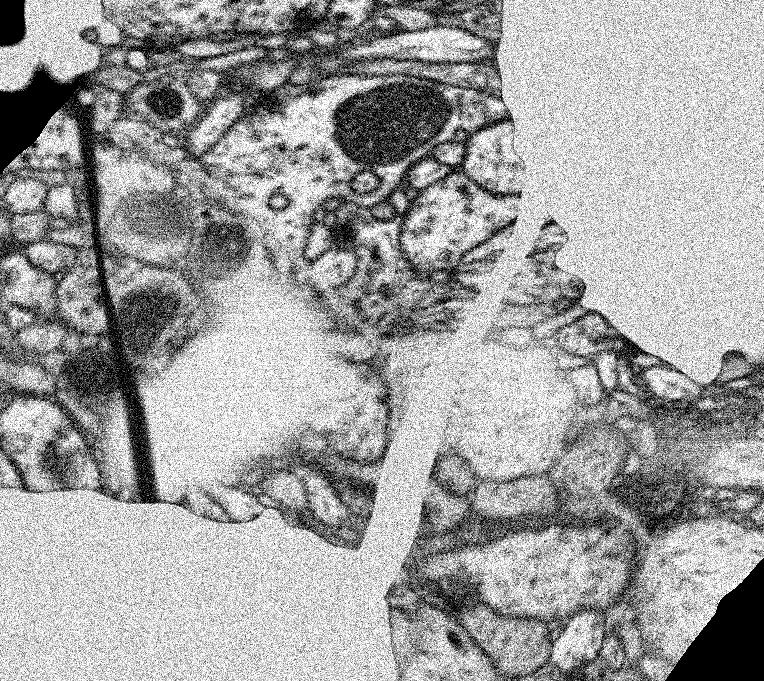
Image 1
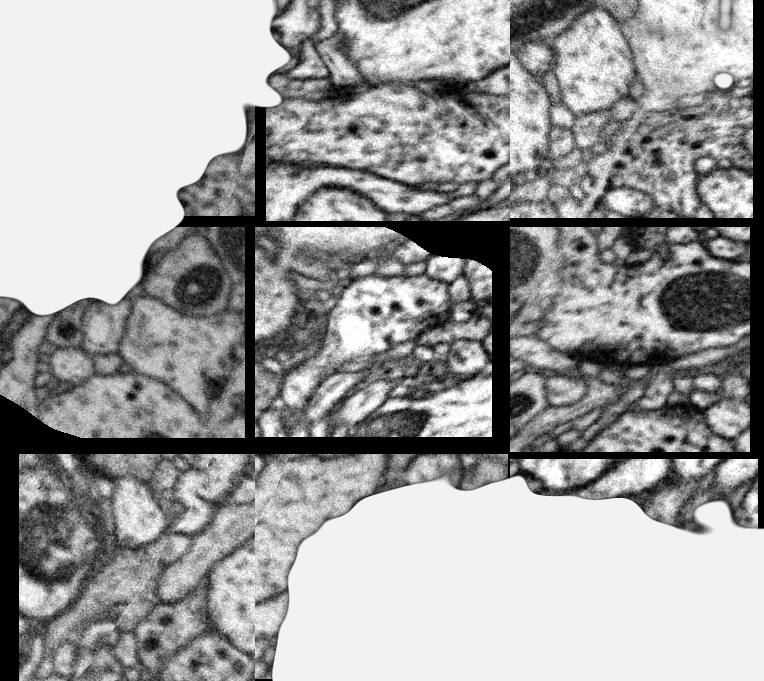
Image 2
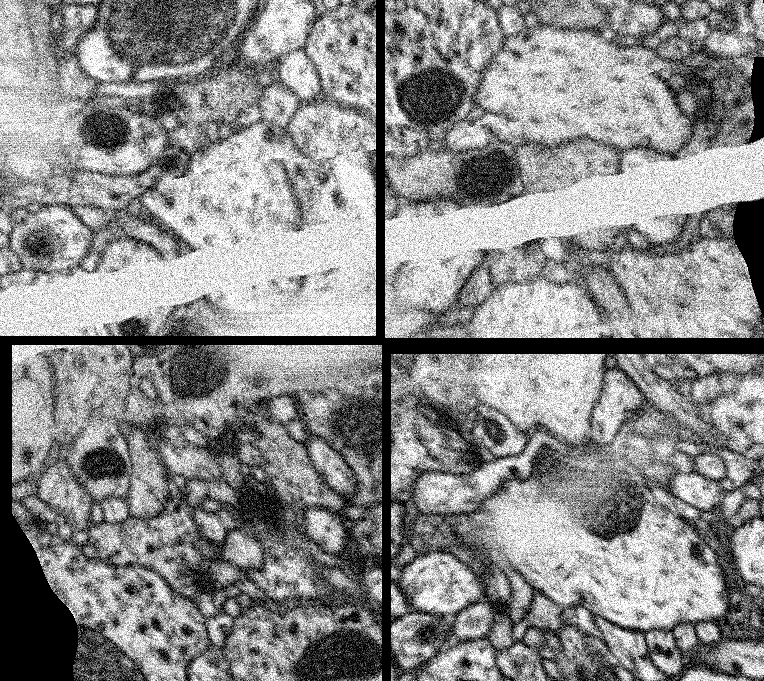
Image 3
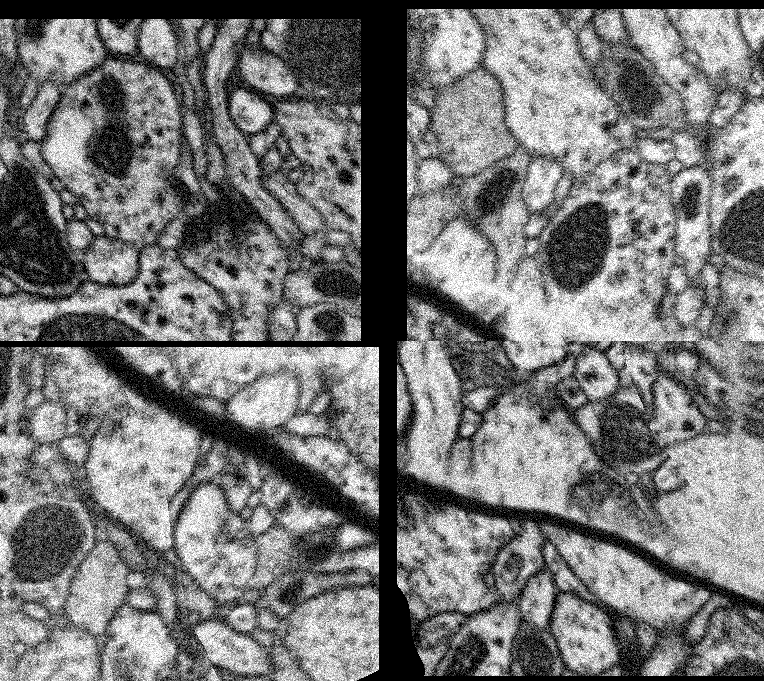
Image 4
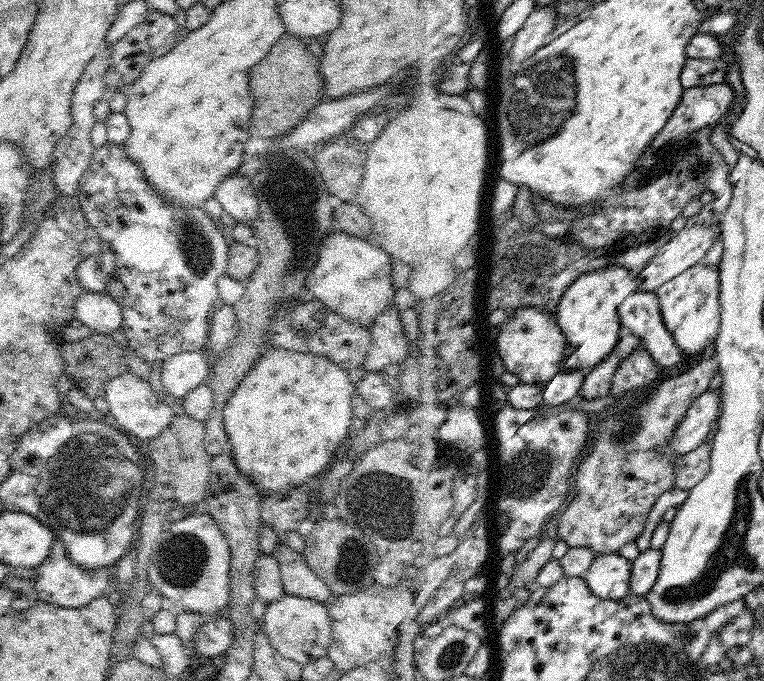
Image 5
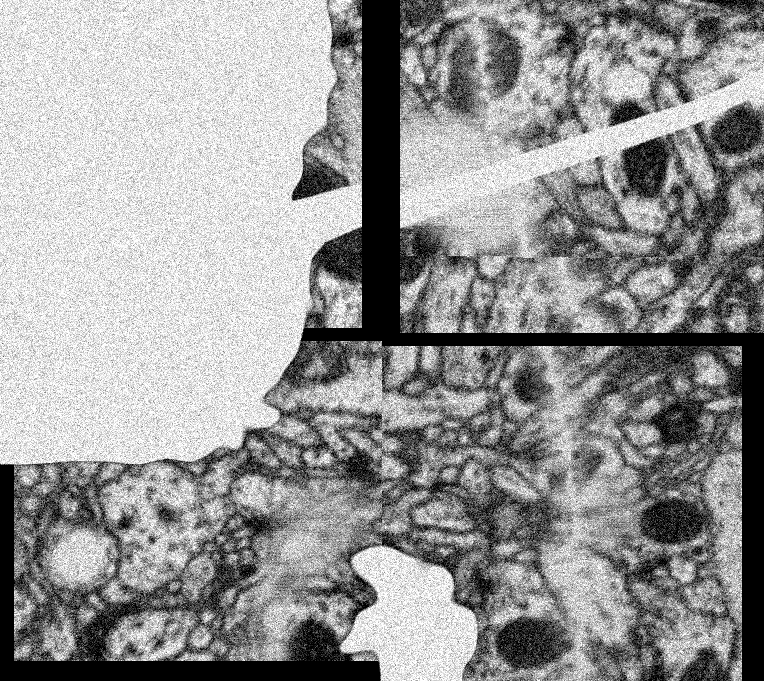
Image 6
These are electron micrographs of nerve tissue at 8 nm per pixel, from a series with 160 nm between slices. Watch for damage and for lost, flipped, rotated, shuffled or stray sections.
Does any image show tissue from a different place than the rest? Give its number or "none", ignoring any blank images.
6

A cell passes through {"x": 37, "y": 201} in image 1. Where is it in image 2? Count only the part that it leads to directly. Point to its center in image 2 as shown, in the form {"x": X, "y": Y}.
{"x": 68, "y": 365}

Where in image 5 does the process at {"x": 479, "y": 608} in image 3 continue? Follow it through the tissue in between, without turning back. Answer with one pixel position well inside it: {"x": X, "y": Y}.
{"x": 639, "y": 313}

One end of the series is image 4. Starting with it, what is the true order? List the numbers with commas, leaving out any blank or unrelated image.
4, 3, 5, 2, 1

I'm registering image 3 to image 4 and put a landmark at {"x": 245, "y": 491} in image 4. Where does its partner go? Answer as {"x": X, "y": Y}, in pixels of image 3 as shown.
{"x": 152, "y": 103}

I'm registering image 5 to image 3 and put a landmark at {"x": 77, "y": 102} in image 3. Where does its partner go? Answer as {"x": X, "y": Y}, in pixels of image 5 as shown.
{"x": 143, "y": 577}

